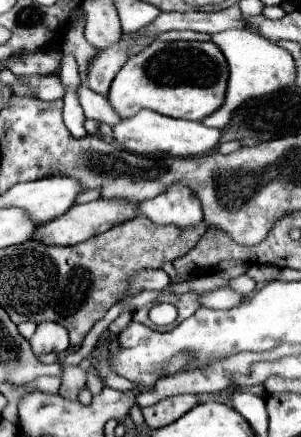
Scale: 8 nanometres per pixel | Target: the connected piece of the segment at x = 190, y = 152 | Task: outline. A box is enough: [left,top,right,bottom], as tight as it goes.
[113,110,221,158]

